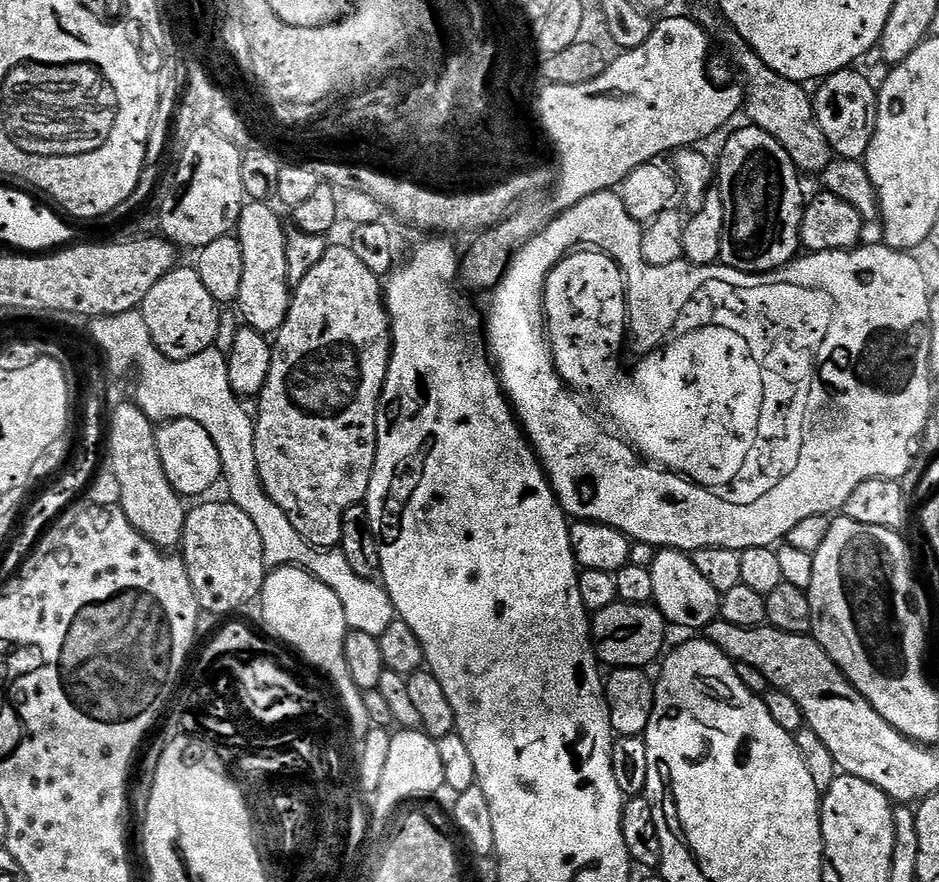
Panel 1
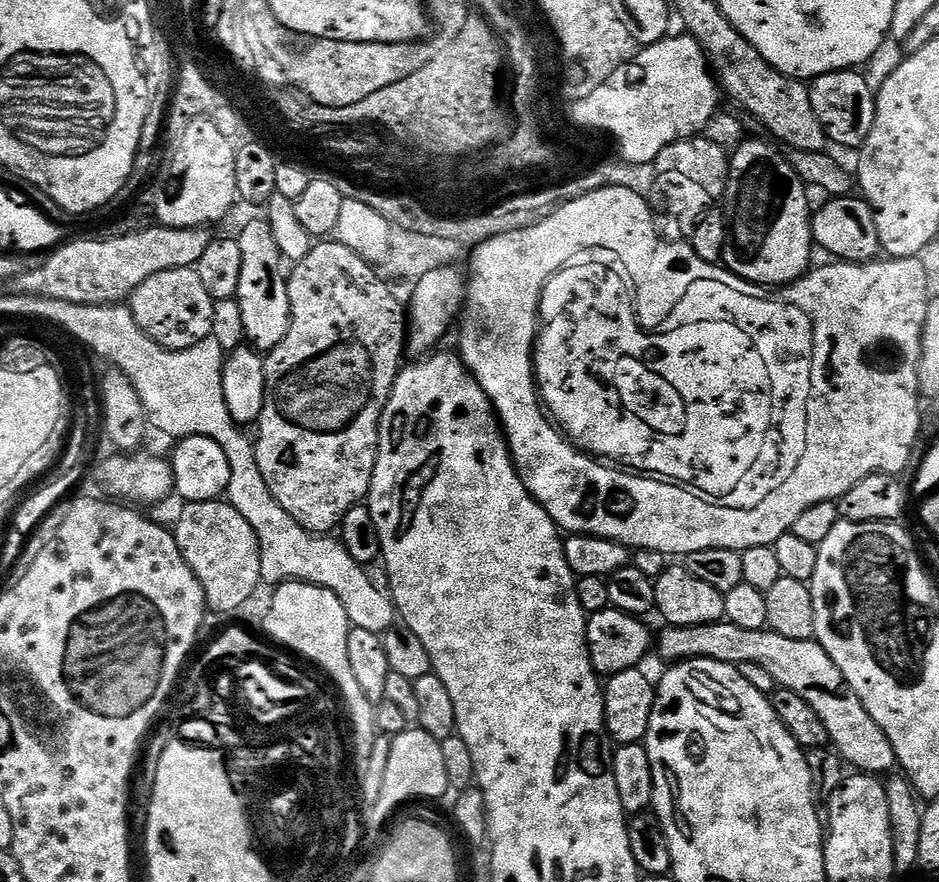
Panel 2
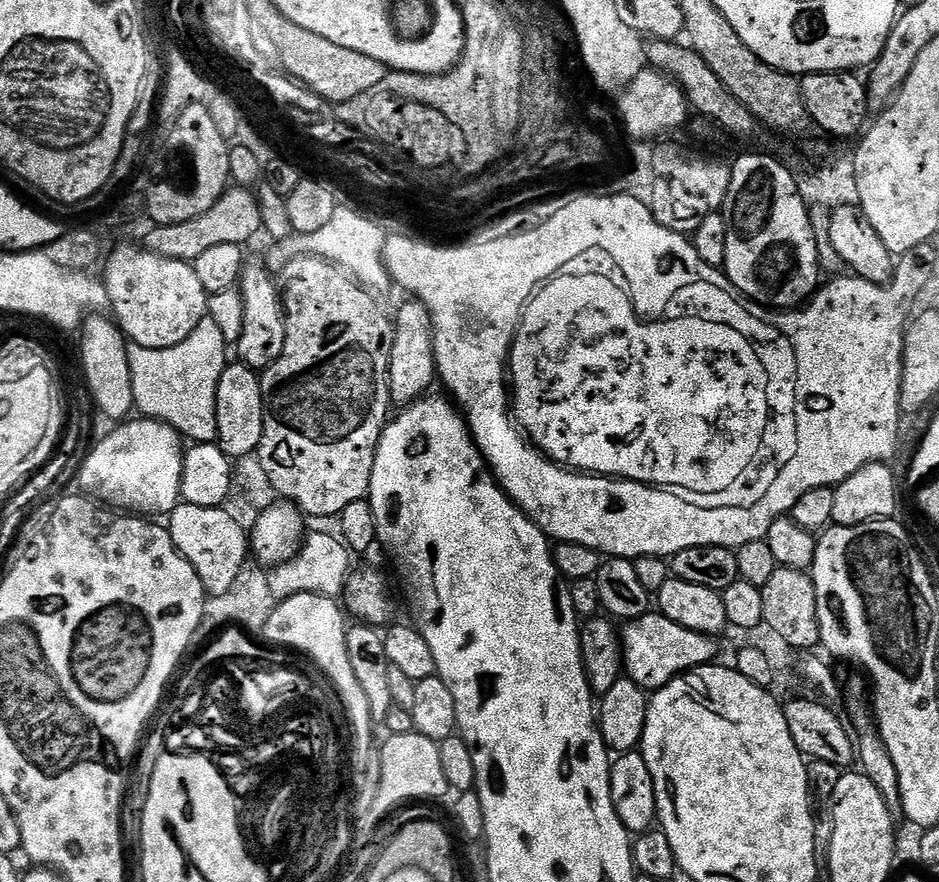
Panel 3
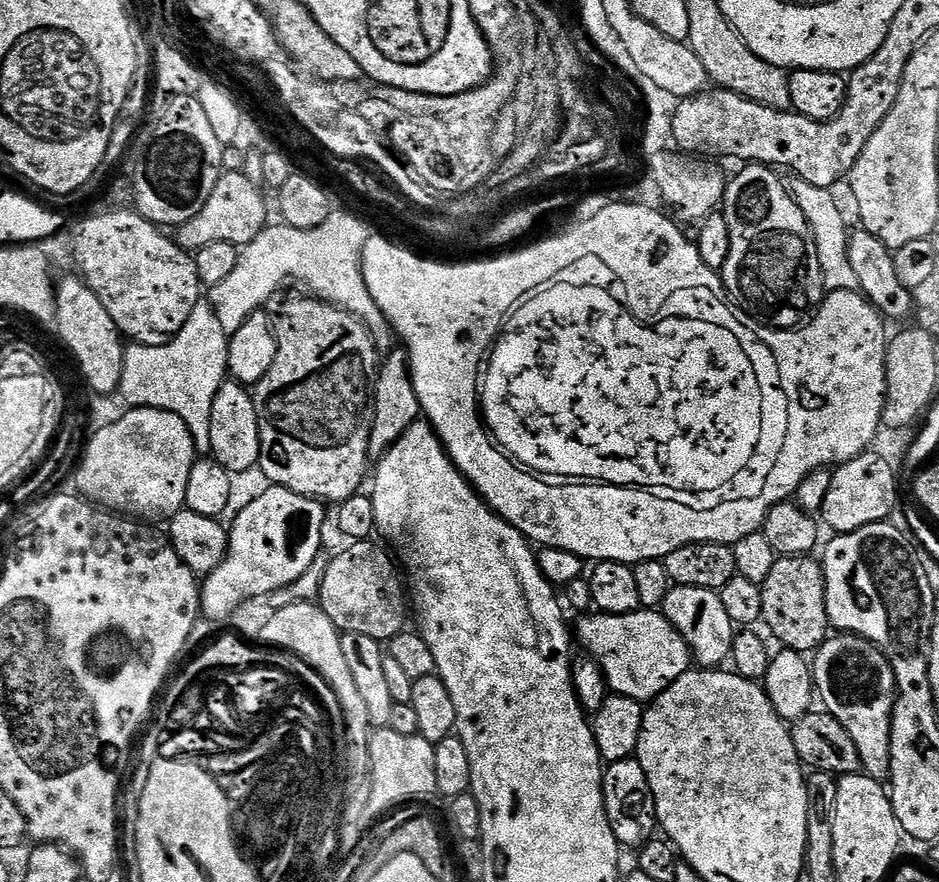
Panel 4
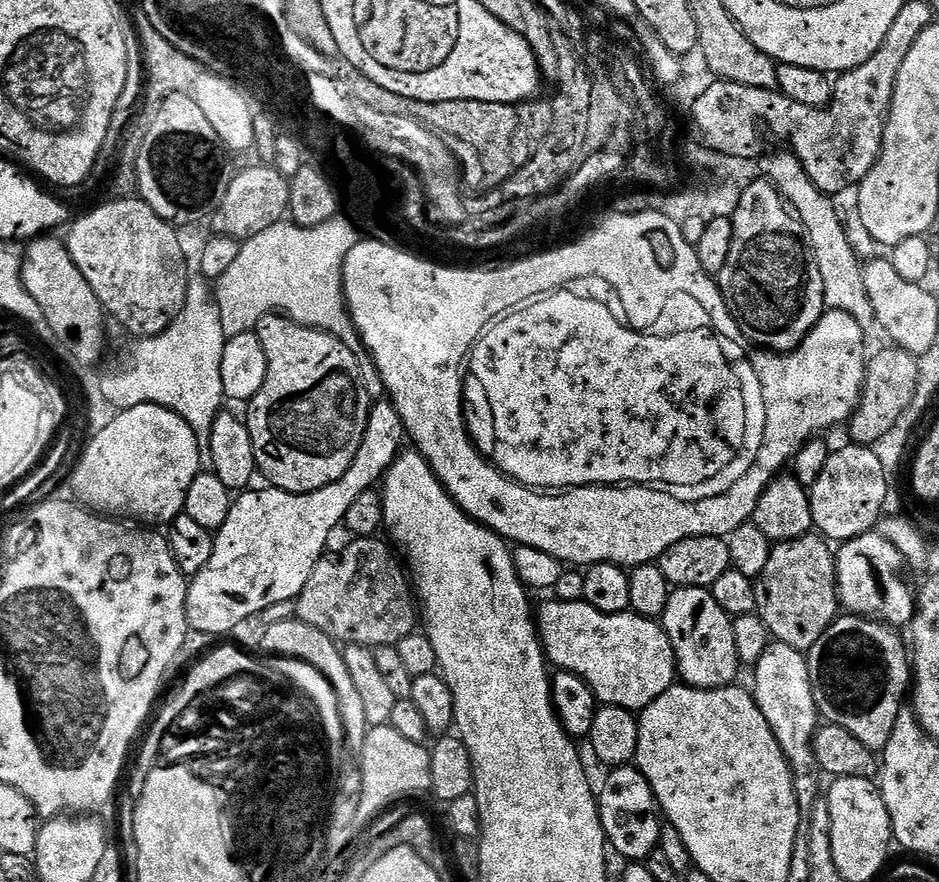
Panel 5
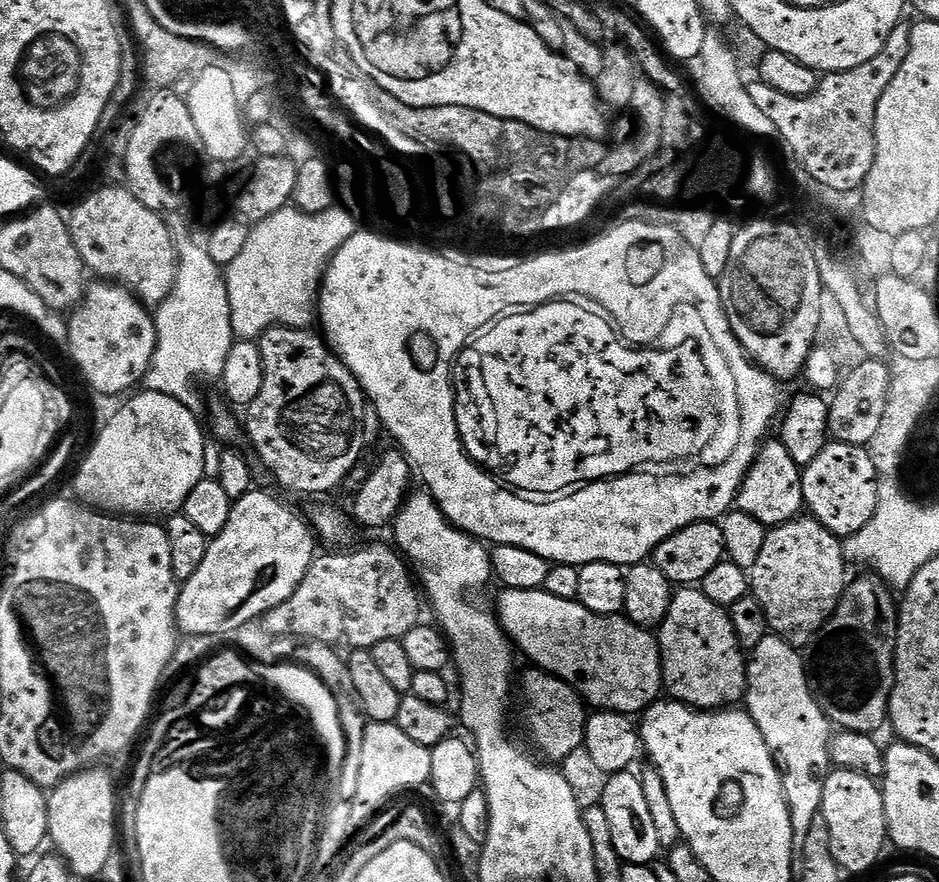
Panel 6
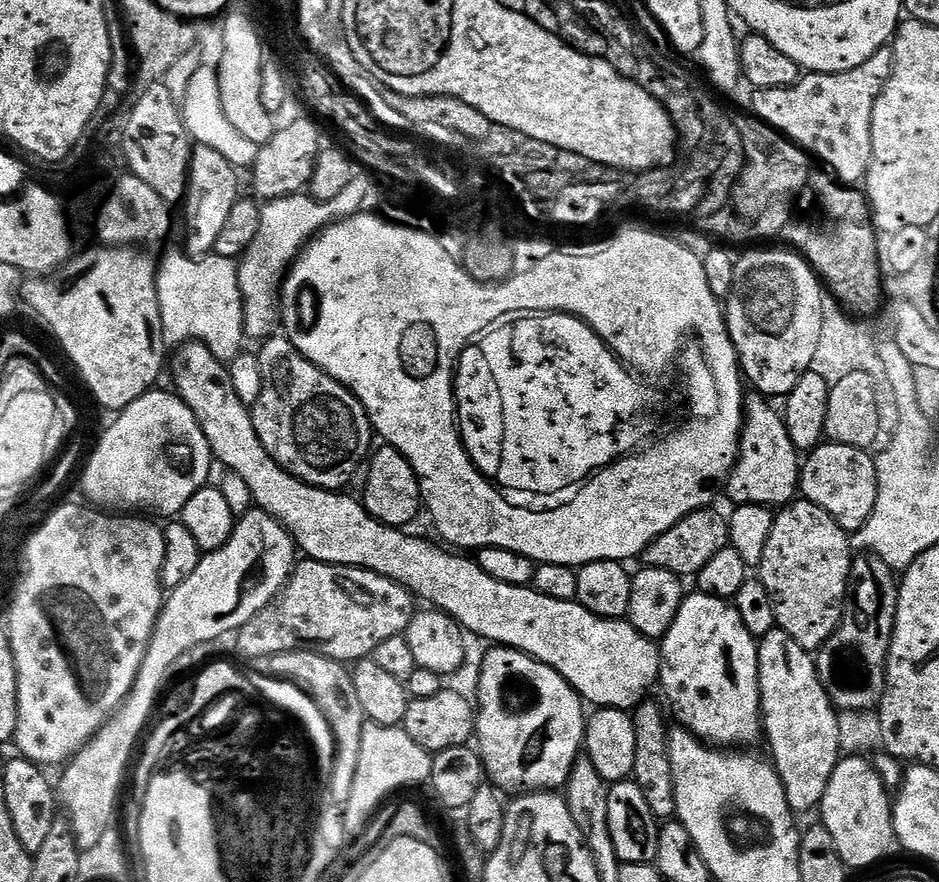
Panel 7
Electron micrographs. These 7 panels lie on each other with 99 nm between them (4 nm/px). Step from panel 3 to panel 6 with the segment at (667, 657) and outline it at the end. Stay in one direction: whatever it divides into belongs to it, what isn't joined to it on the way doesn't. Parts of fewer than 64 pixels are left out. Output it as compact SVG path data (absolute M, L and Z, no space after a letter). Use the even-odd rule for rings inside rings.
M504 588L496 600L494 615L508 635L509 641L532 659L535 667L569 681L580 693L585 705L602 712L621 712L635 717L643 714L651 704L661 699L664 688L664 667L660 661L659 639L649 629L638 626L627 616L595 616L580 601L554 598L554 594L543 588L514 590Z

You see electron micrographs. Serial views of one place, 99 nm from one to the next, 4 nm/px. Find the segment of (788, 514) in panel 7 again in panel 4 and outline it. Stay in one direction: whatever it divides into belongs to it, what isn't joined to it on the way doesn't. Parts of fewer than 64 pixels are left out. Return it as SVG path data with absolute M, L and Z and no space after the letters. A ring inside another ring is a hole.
M782 556L774 562L762 590L763 623L781 640L785 649L805 654L815 653L830 632L826 614L824 565L807 556Z

